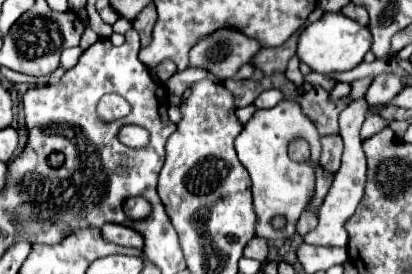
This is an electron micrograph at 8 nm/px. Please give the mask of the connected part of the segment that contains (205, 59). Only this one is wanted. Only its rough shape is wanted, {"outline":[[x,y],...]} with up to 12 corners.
{"outline":[[218,29],[190,49],[190,67],[230,79],[258,41]]}

